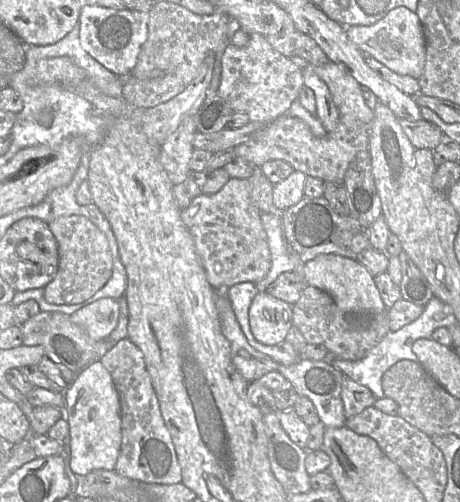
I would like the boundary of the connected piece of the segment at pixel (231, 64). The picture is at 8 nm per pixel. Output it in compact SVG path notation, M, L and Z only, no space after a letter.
M259 33L249 34L249 42L244 47L229 43L221 59L221 79L218 93L234 112L244 112L250 122L269 124L280 116L285 115L292 102L295 101L304 86L302 69L295 65L289 57L281 54Z

